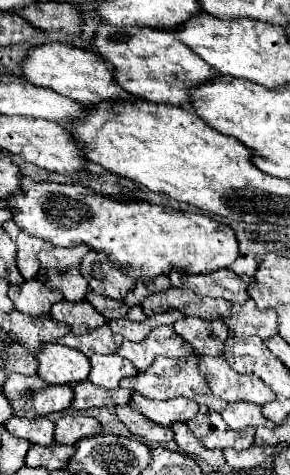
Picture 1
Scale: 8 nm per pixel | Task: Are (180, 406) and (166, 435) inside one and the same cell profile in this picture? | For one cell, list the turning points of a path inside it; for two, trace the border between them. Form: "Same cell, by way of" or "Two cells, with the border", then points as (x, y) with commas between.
Two cells, with the border (130, 404), (134, 411), (142, 413), (142, 415), (150, 418), (154, 423), (170, 426)

